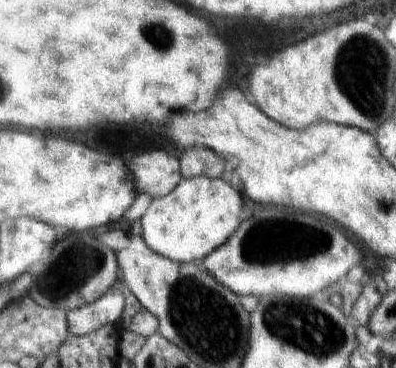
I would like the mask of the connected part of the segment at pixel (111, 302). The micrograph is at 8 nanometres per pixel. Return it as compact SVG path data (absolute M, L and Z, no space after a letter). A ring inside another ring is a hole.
M121 277L111 285L111 289L104 293L97 301L87 303L81 307L66 312L67 331L71 335L83 337L101 329L109 323L118 325L121 313L125 307L127 290Z

